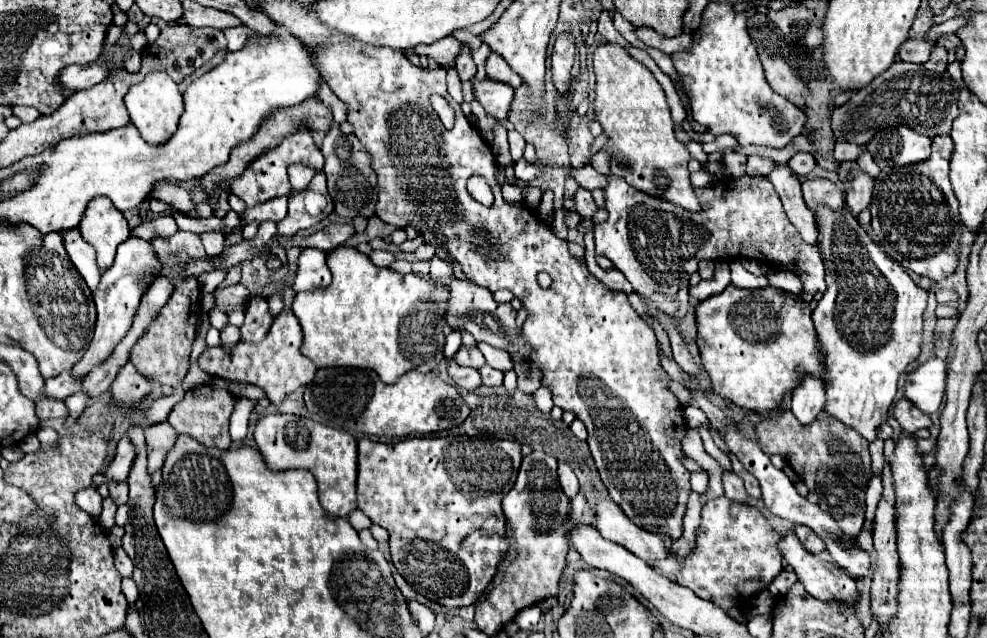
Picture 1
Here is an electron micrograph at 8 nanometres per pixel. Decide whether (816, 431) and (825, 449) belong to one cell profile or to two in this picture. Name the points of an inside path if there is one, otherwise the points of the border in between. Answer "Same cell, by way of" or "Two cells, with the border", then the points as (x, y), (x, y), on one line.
Same cell, by way of (816, 441)

